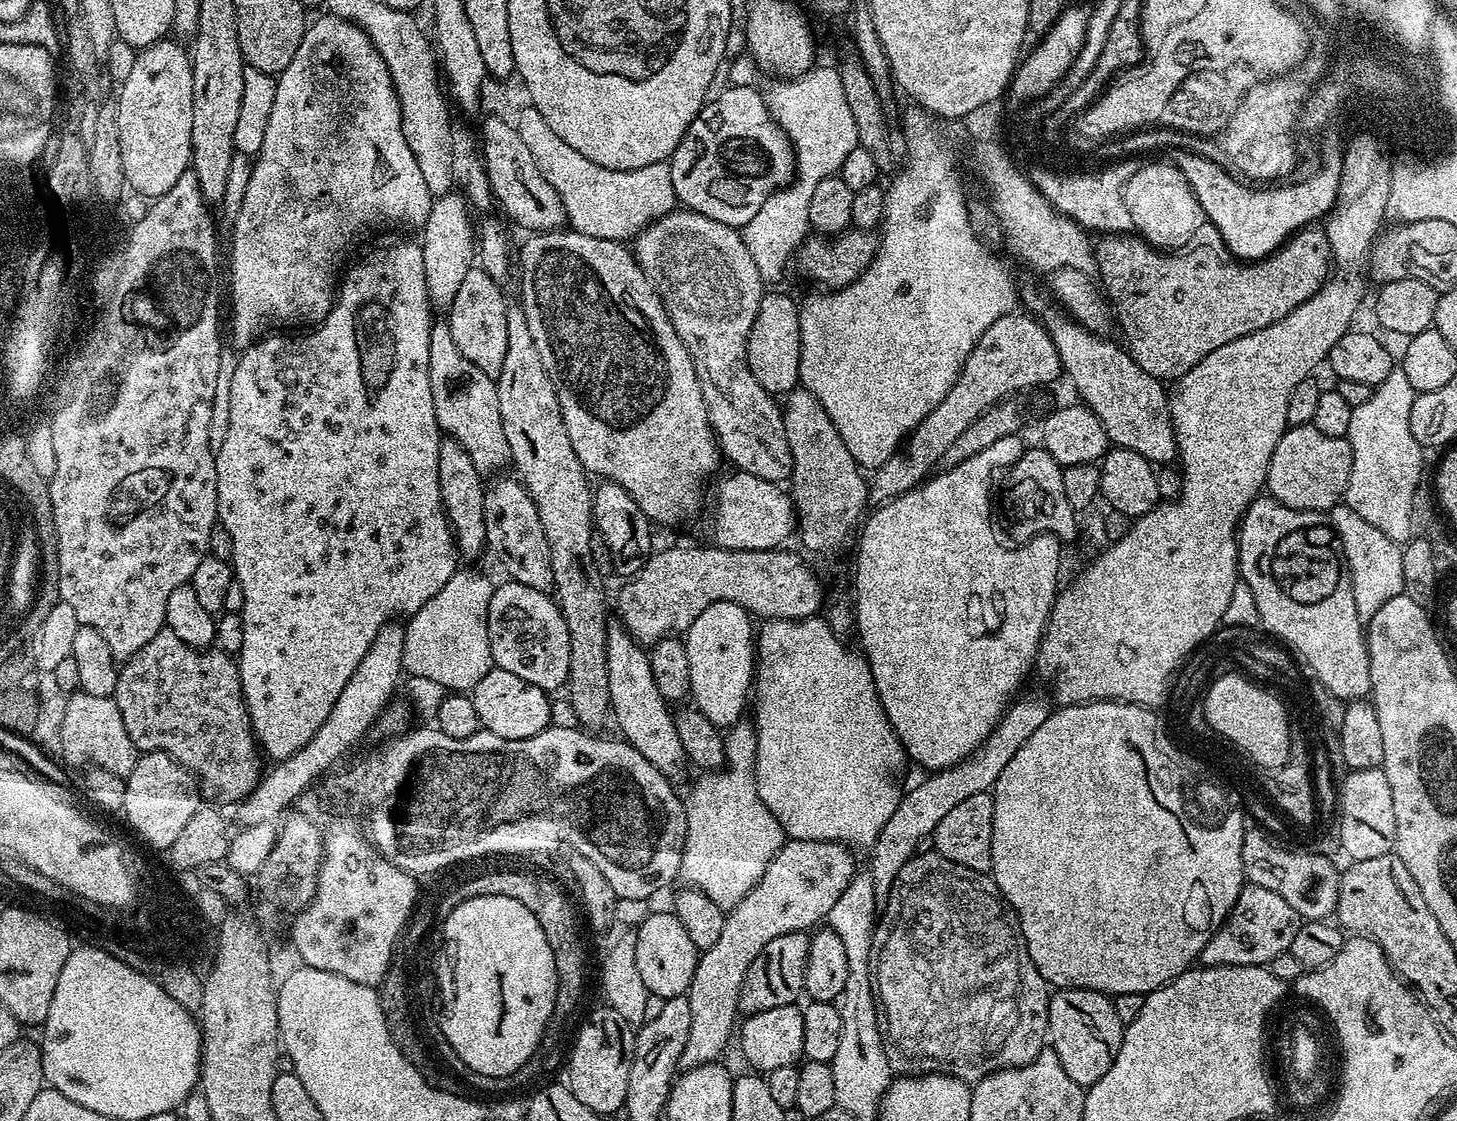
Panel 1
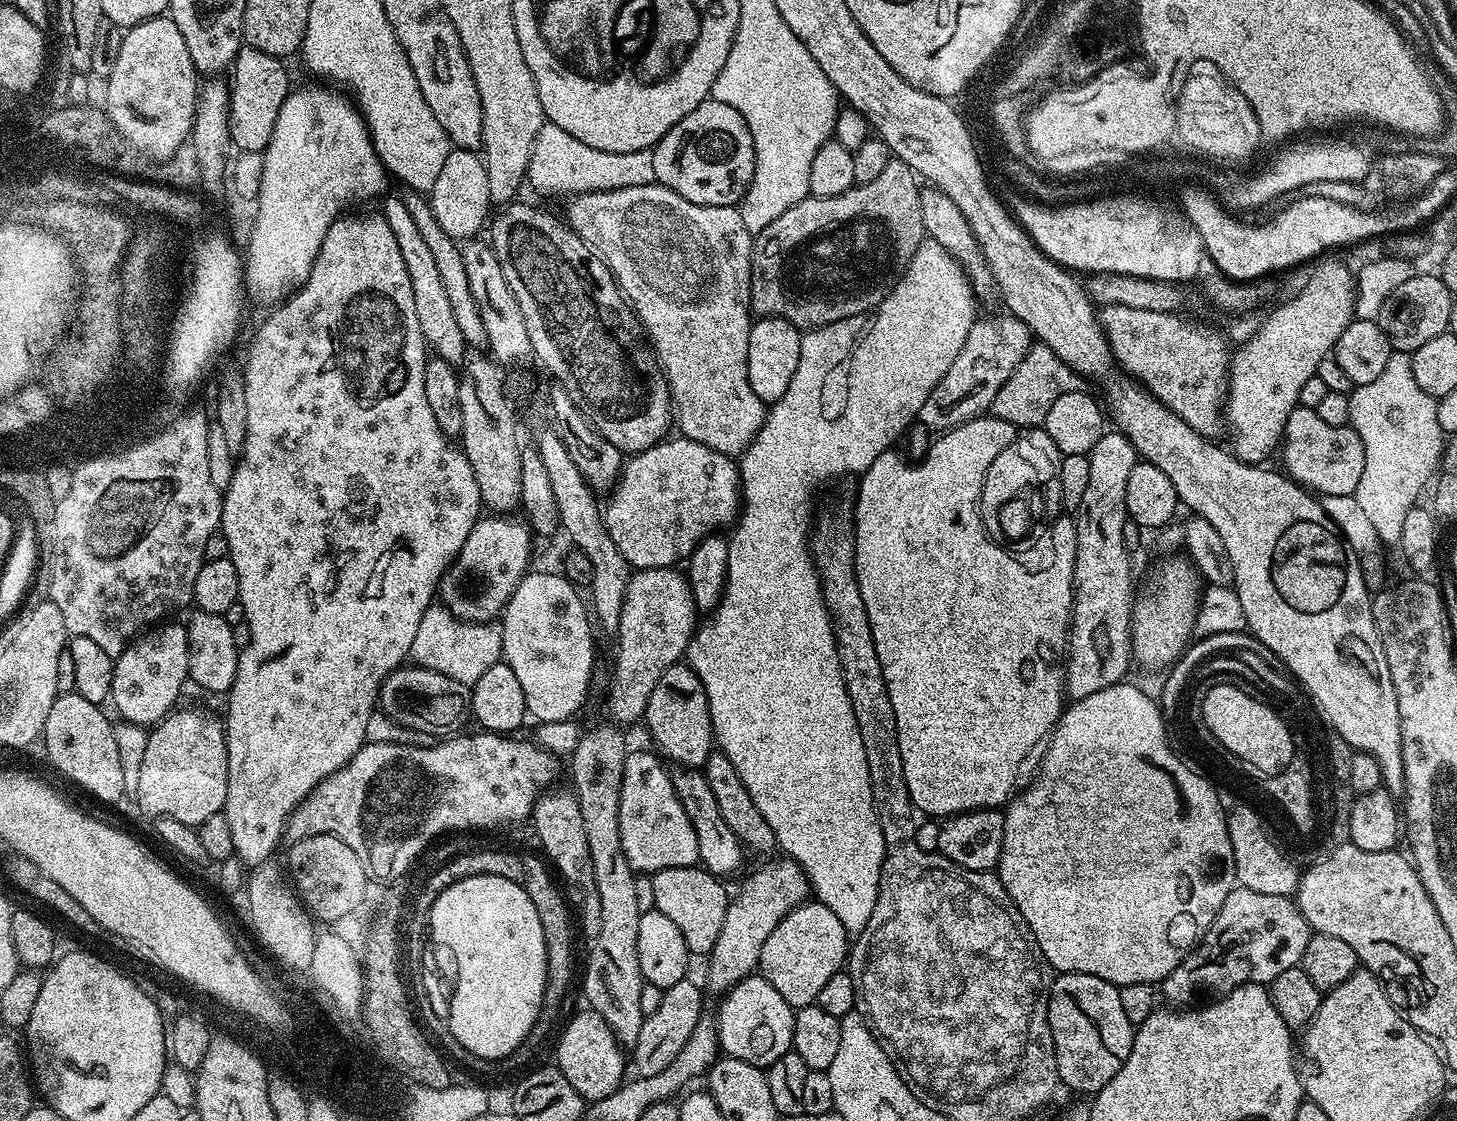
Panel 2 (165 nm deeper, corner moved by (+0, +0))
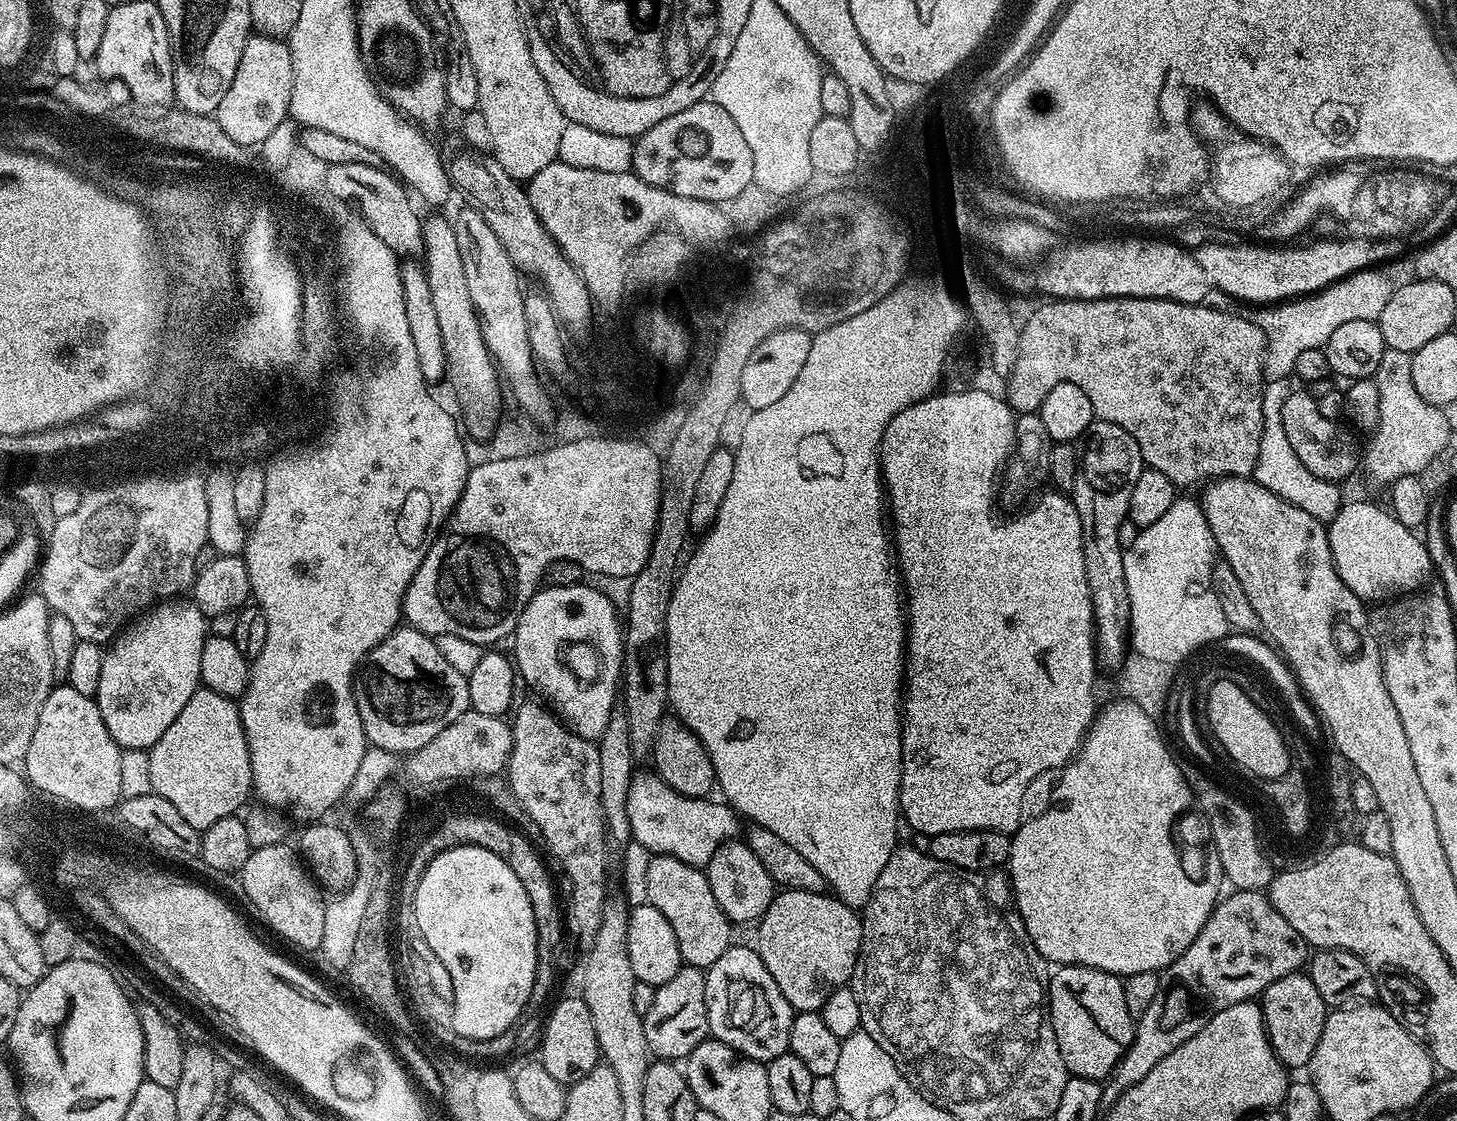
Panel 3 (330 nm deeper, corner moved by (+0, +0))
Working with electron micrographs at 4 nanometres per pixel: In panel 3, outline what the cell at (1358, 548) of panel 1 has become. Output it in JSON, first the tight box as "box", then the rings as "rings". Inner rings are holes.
{"box":[1251,380,1342,522],"rings":[[[1268,380],[1264,385],[1264,429],[1262,443],[1258,446],[1258,462],[1254,466],[1251,479],[1257,480],[1262,486],[1266,486],[1266,490],[1278,494],[1286,502],[1298,506],[1300,510],[1306,510],[1306,514],[1314,514],[1314,518],[1330,522],[1342,507],[1340,492],[1336,489],[1339,487],[1333,481],[1310,474],[1310,470],[1306,470],[1306,466],[1298,462],[1298,454],[1294,454],[1290,438],[1286,438],[1286,426],[1282,426],[1282,402],[1286,402],[1289,391],[1288,380]]]}

